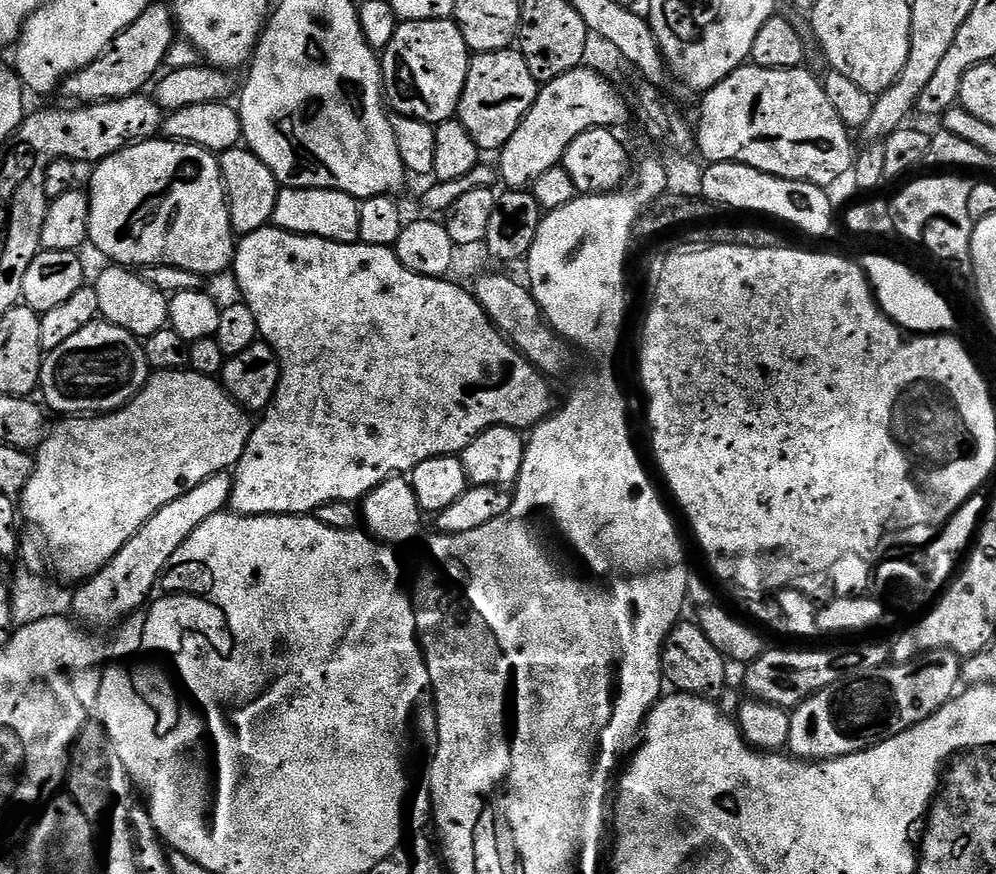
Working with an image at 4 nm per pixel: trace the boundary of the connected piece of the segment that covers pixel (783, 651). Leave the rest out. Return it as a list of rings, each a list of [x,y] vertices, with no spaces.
[[[864,644],[861,648],[852,648],[849,652],[823,652],[816,648],[772,648],[769,647],[751,664],[747,665],[744,684],[748,687],[749,697],[776,704],[791,710],[810,698],[818,690],[831,684],[837,684],[847,677],[855,664],[861,664],[865,670],[883,668],[892,660],[892,644]]]

